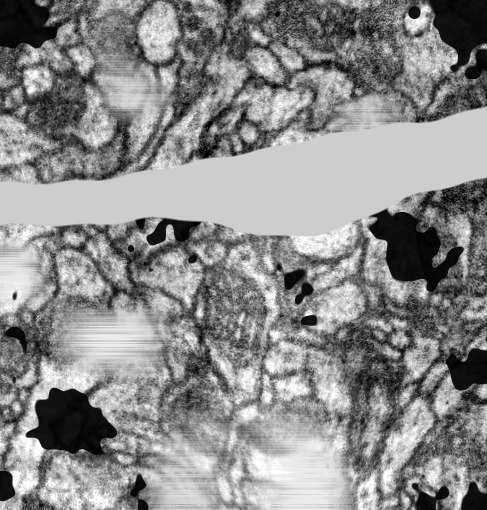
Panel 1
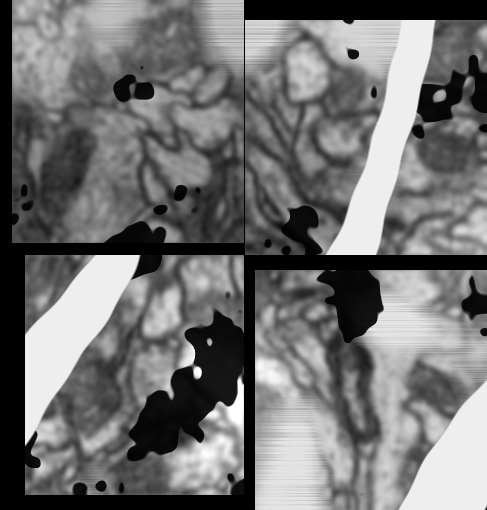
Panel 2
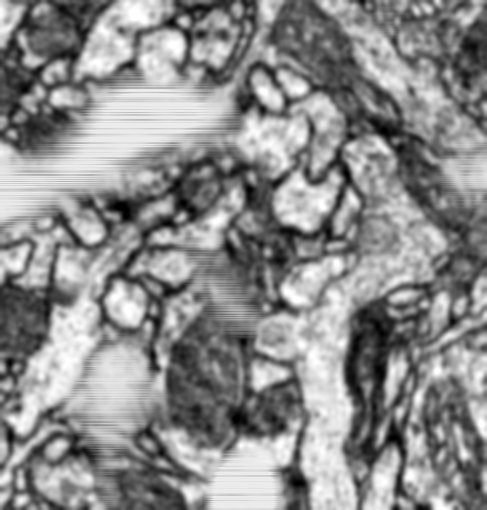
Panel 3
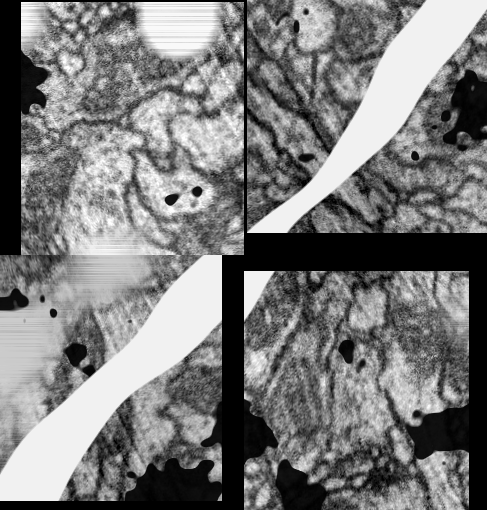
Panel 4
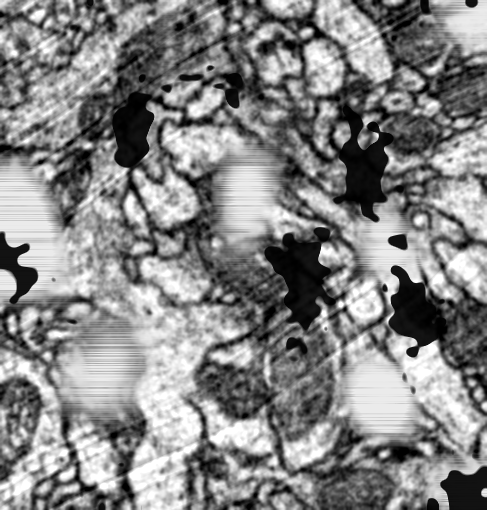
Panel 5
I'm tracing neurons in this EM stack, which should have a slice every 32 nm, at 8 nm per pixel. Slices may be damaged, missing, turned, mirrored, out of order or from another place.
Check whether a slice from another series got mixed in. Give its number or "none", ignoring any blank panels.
none

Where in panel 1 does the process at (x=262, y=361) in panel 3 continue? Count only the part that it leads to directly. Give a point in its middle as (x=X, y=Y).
(x=300, y=385)

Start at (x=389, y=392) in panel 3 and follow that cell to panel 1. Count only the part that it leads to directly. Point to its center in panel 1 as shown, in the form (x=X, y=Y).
(x=418, y=356)

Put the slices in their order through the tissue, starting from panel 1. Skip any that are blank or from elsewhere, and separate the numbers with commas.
1, 4, 2, 5, 3

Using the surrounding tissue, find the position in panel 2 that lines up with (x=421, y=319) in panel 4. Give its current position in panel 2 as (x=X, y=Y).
(x=218, y=305)

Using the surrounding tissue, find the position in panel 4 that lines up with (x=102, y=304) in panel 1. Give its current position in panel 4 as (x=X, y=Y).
(x=394, y=299)

